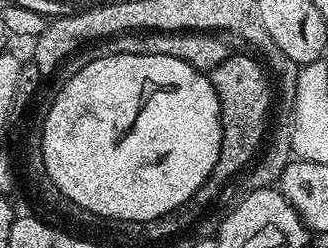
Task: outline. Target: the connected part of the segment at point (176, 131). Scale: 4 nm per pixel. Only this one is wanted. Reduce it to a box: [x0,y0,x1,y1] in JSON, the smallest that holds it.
[40,54,221,224]

